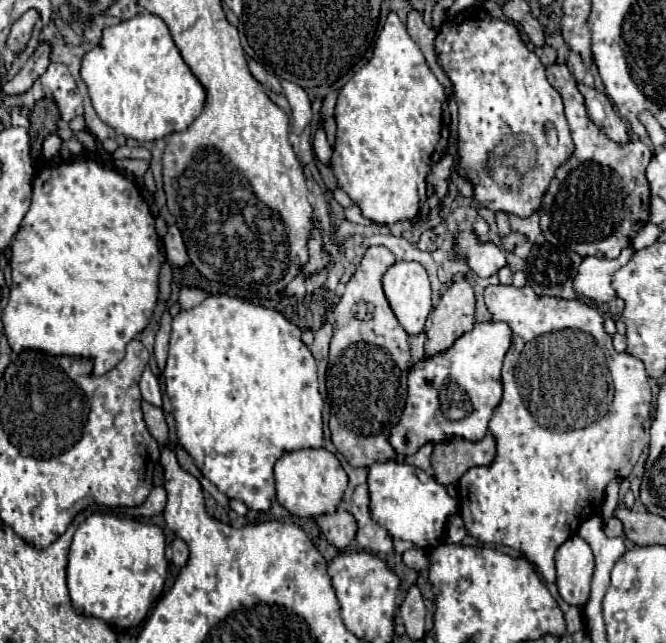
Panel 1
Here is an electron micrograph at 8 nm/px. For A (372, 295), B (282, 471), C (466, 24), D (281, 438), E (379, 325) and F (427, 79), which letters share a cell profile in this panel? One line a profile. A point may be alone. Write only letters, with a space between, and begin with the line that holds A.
A E
B
C
D
F

